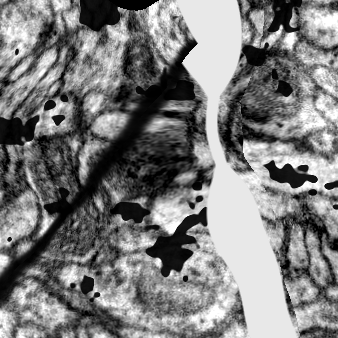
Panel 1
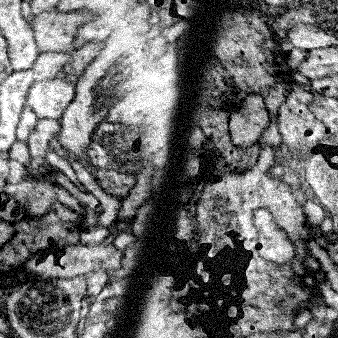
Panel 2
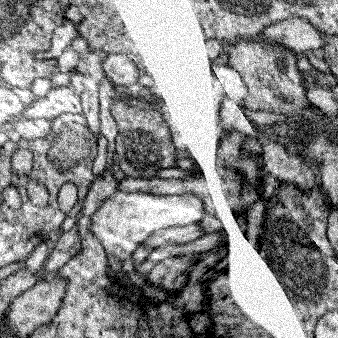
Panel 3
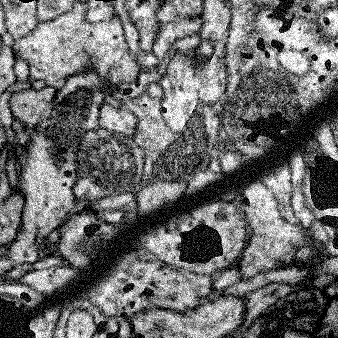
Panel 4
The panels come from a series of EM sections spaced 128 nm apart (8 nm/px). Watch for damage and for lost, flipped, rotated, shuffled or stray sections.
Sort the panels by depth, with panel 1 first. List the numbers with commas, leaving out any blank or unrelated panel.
1, 4, 2, 3

